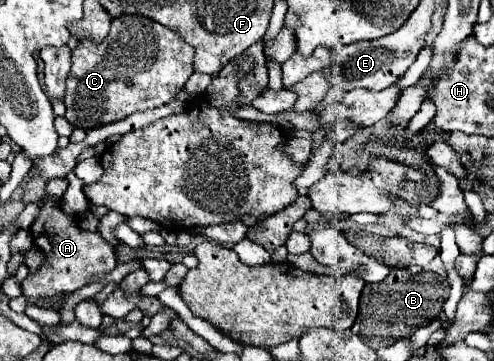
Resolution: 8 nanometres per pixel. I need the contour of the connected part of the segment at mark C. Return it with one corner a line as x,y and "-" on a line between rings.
118,17
110,35
100,43
82,41
72,51
72,69
66,79
66,121
84,131
102,127
136,111
162,107
184,87
194,73
194,49
172,29
144,17

